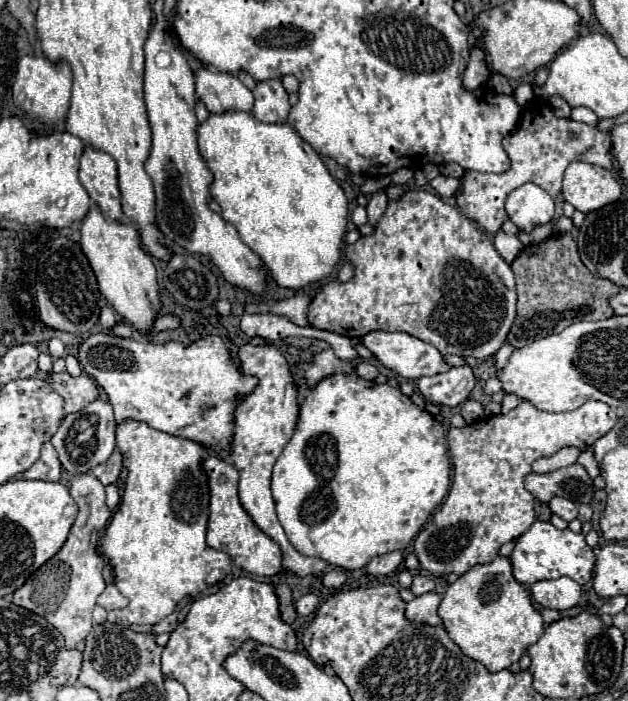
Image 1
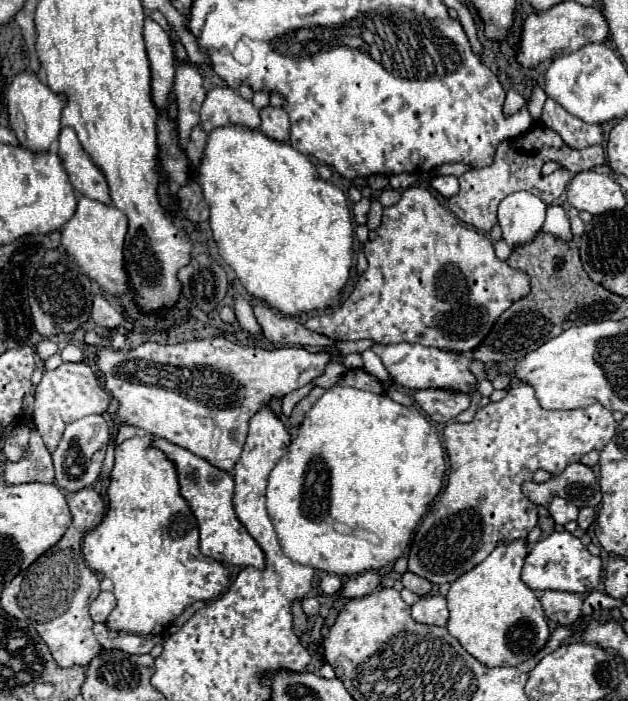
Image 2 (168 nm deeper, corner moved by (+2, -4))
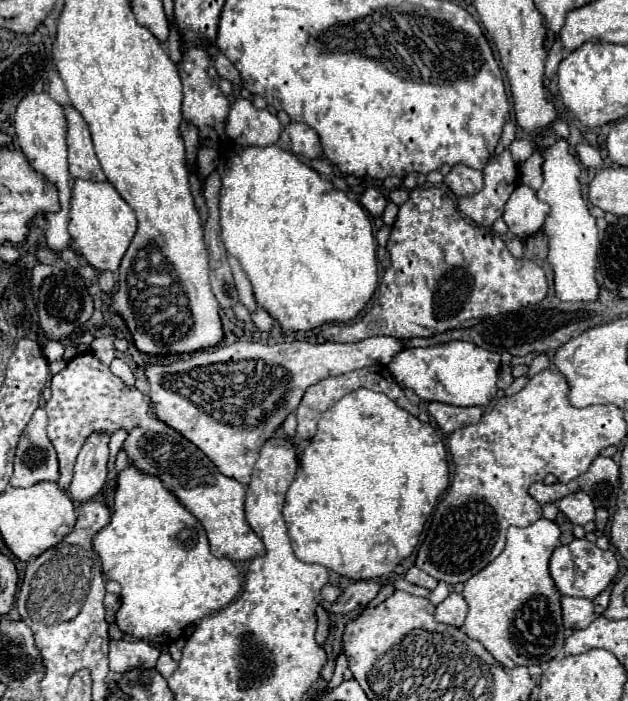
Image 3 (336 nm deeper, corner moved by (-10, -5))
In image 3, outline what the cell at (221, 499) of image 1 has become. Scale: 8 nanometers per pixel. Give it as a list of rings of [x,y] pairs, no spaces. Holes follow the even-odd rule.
[[[90,351],[76,355],[66,365],[66,369],[56,373],[50,381],[50,389],[52,389],[52,397],[46,403],[48,437],[50,437],[50,441],[52,441],[52,445],[58,453],[58,459],[60,459],[60,481],[58,481],[60,489],[68,489],[68,485],[72,481],[72,467],[74,467],[76,455],[78,455],[78,451],[84,443],[84,437],[88,437],[88,433],[92,433],[92,431],[110,431],[110,433],[114,433],[120,427],[126,427],[128,429],[128,439],[124,443],[124,449],[126,449],[128,457],[132,459],[132,463],[138,469],[142,469],[144,473],[158,475],[162,479],[162,483],[176,493],[176,497],[182,501],[182,505],[204,525],[204,529],[208,533],[208,539],[210,539],[212,555],[226,557],[230,561],[248,561],[248,559],[254,559],[254,557],[260,557],[260,555],[266,553],[264,543],[250,529],[250,525],[244,517],[246,487],[242,483],[238,483],[236,479],[230,479],[230,477],[222,475],[218,471],[218,467],[196,445],[192,445],[188,439],[184,439],[178,431],[174,431],[166,423],[158,421],[150,413],[150,405],[144,401],[144,395],[140,391],[130,391],[128,387],[124,387],[124,383],[118,377],[112,375],[110,367],[102,365]]]

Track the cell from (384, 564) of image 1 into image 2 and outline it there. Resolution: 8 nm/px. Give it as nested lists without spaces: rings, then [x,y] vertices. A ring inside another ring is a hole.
[[[368,570],[364,574],[358,574],[354,578],[348,578],[340,590],[340,598],[362,598],[372,594],[380,586],[380,574],[374,570]]]

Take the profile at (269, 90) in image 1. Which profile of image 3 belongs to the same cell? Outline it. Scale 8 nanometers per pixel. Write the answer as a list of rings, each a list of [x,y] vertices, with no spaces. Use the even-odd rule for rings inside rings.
[[[288,123],[280,133],[280,141],[288,151],[300,153],[302,157],[314,159],[322,155],[316,131],[304,123]]]

